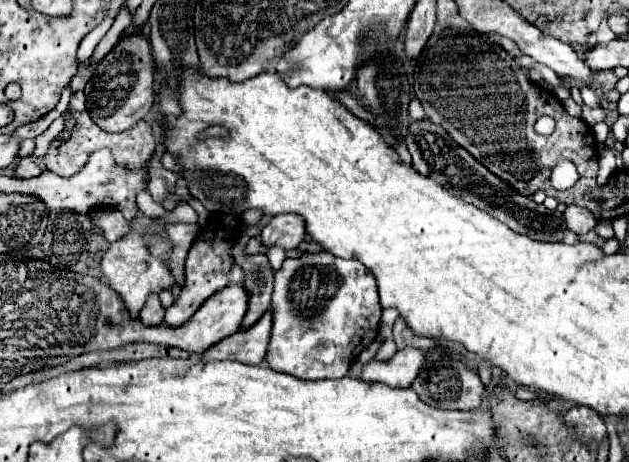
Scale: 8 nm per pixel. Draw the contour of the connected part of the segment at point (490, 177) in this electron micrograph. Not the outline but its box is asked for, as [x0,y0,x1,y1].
[407,120,565,242]

